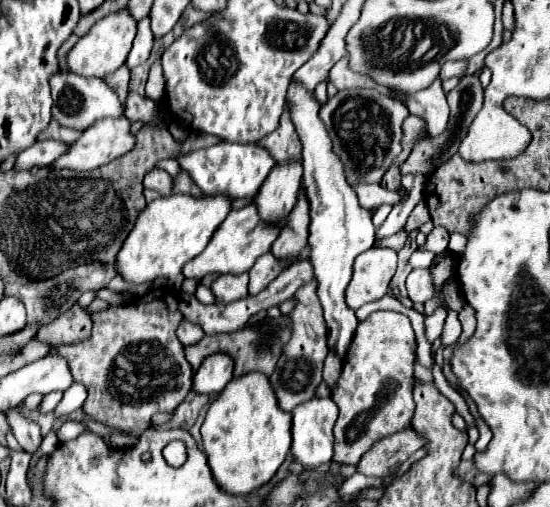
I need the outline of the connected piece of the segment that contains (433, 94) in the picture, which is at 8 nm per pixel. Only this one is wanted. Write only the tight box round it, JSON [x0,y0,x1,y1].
[407,78,449,138]

